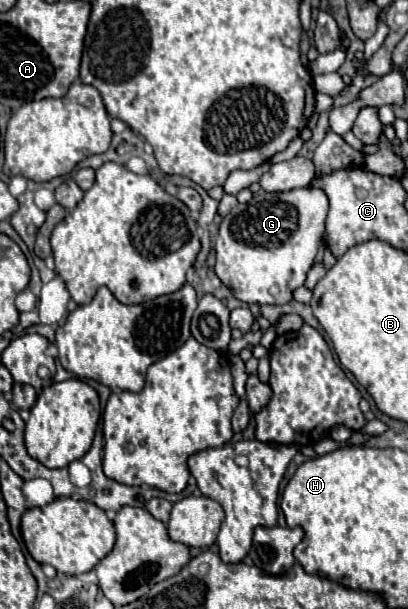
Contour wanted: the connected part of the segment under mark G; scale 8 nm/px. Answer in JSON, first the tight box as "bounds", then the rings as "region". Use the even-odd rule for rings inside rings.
{"bounds":[215,187,329,303],"region":[[[303,187],[293,189],[287,193],[255,193],[257,203],[245,203],[233,207],[221,221],[221,229],[215,241],[217,251],[217,265],[215,273],[217,277],[235,293],[237,299],[245,303],[283,303],[291,299],[291,291],[301,287],[305,283],[305,275],[309,267],[315,261],[317,249],[321,245],[323,233],[325,233],[325,217],[329,209],[329,201],[323,189],[317,187]]]}

